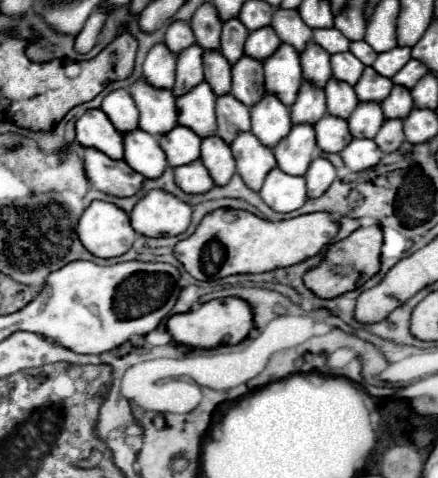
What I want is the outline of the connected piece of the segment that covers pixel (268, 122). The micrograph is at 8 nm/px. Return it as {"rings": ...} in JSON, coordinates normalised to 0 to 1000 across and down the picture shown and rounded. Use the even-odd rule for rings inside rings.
{"rings":[[[603,199],[589,220],[571,228],[575,278],[603,308],[630,308],[662,270],[667,253],[658,245],[658,224],[644,220],[626,199]]]}

